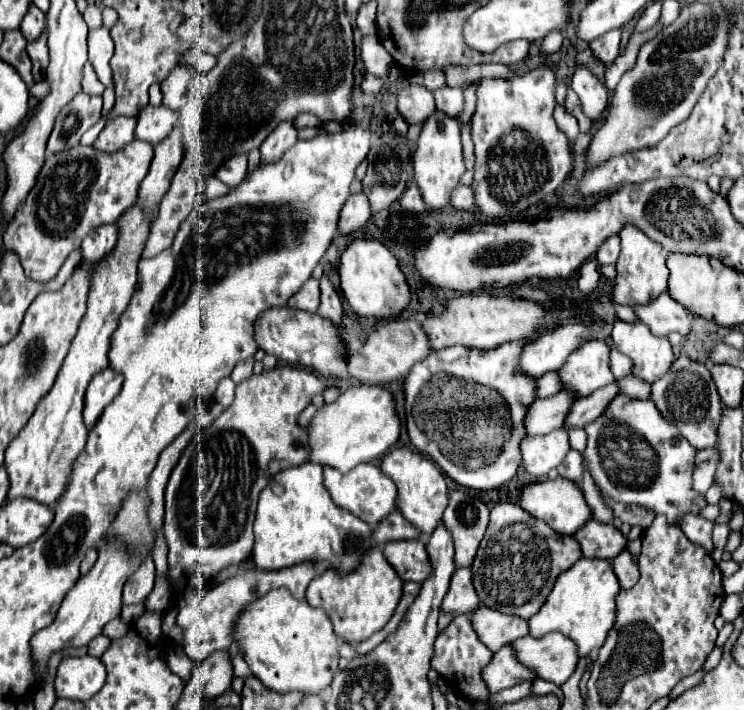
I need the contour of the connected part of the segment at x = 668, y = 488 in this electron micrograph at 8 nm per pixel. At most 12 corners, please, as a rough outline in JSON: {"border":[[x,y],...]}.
{"border":[[650,399],[588,423],[602,495],[698,515],[696,451]]}

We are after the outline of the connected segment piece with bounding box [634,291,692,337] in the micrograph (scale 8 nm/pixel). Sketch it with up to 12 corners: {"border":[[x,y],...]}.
{"border":[[668,291],[634,313],[658,337],[690,333],[690,315]]}

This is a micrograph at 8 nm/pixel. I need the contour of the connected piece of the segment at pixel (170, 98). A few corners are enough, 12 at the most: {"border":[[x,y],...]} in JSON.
{"border":[[178,65],[162,81],[162,105],[180,109],[180,93],[192,69]]}

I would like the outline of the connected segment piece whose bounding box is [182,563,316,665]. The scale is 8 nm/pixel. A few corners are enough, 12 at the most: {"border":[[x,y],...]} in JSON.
{"border":[[312,563],[252,571],[208,591],[202,615],[184,633],[200,665],[228,649],[242,607],[286,587],[302,599]]}

